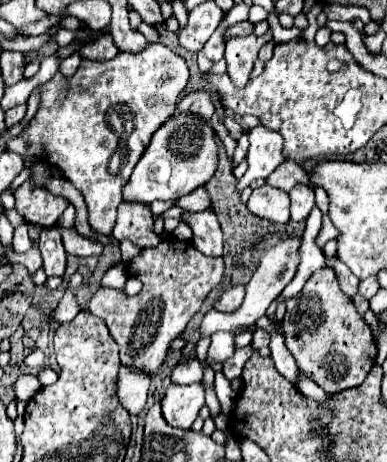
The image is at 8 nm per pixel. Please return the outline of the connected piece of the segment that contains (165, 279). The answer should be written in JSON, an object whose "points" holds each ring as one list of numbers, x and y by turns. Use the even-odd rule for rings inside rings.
{"points":[[164,238,154,248,142,248,126,266,128,276,140,280,144,286,136,296,126,296,112,288,100,288,90,300,90,312,102,318,120,346,120,360,126,366,142,368,148,374,156,374,158,366,166,360,168,346,178,338,190,318,200,310,204,298,224,278,224,260,208,258,194,250,188,242]]}

